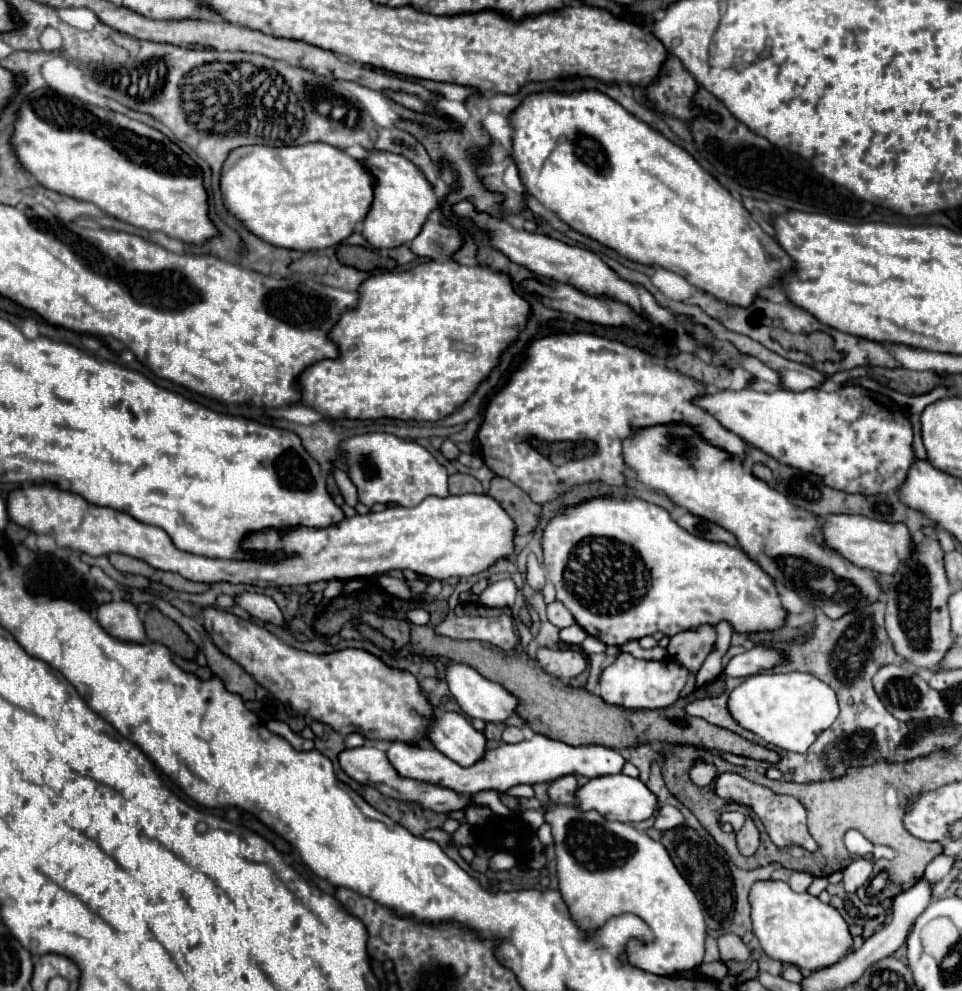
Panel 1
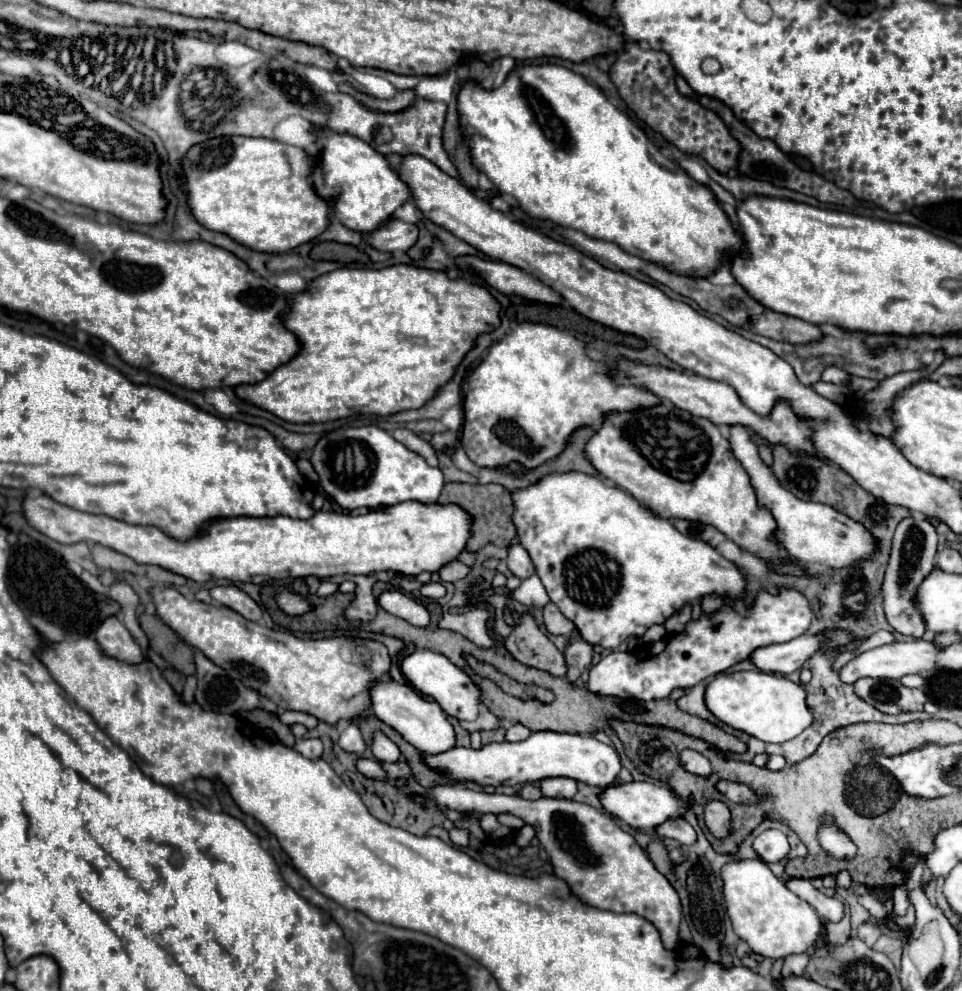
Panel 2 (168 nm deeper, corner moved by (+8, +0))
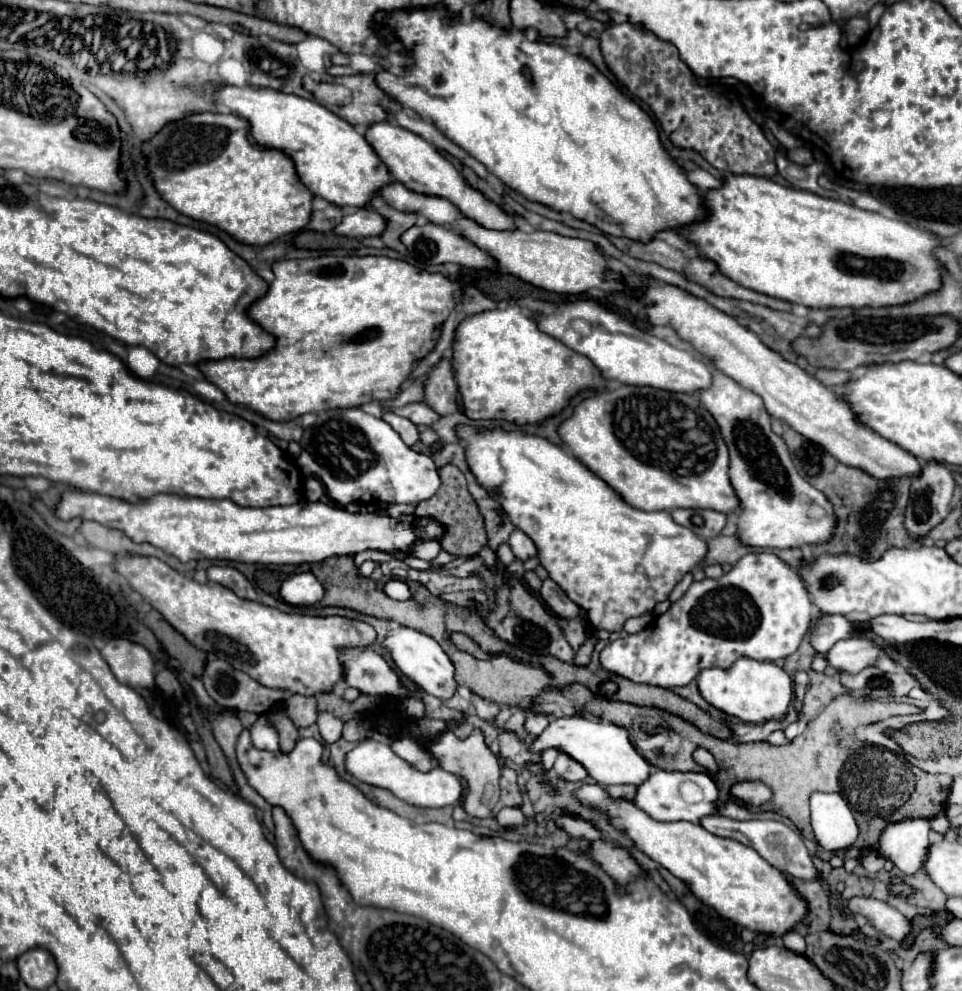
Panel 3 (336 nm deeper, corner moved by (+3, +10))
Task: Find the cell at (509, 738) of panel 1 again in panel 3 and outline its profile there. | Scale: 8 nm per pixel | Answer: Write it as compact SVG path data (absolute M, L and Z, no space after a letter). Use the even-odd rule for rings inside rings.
M531 715L531 717L525 719L525 731L527 731L531 737L539 735L547 725L549 725L549 719L547 719L545 715Z

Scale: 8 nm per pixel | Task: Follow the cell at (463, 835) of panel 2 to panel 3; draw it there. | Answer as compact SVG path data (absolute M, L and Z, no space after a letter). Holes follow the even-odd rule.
M475 729L467 739L459 739L453 731L445 733L441 737L441 741L437 745L431 747L431 753L437 761L437 765L449 773L455 773L455 775L461 775L467 779L469 783L469 795L465 797L465 803L463 803L463 809L467 811L469 817L473 819L487 819L493 815L493 807L495 803L499 801L499 795L501 795L501 787L499 787L499 777L501 777L501 771L499 771L499 761L497 761L497 755L489 749L489 745L485 743L485 735L481 729Z

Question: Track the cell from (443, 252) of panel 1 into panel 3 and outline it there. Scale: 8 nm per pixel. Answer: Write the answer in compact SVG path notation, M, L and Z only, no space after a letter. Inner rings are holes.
M357 209L355 213L349 211L343 223L335 229L335 233L347 237L379 237L383 231L385 231L385 217L371 209Z

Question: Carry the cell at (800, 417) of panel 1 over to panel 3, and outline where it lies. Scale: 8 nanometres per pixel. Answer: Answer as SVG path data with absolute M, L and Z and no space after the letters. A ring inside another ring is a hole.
M577 301L577 303L563 303L559 305L557 315L541 317L537 319L539 329L547 335L563 341L577 353L589 357L593 365L601 371L605 379L615 379L627 385L649 385L655 389L665 389L673 393L701 393L711 387L711 369L703 361L703 357L697 357L691 349L673 347L667 341L637 329L629 321L625 321L621 315L601 307L595 301ZM585 319L591 325L589 335L573 335L567 331L567 321Z

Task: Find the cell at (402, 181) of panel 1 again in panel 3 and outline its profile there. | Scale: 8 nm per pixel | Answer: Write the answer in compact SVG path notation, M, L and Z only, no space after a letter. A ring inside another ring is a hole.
M217 87L213 99L217 105L225 105L249 121L249 139L253 143L287 153L295 163L301 183L313 195L337 207L367 207L377 191L391 183L389 169L367 139L351 123L315 101L259 87Z

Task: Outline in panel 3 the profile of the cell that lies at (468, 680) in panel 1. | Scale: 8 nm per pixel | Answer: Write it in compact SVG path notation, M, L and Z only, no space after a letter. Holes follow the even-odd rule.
M391 625L387 637L383 639L383 649L391 653L391 659L395 661L397 669L403 675L407 675L411 681L415 681L429 695L435 695L445 701L445 699L451 699L455 695L455 691L459 689L459 685L455 681L455 665L433 637L419 633L415 629L409 629L409 627Z

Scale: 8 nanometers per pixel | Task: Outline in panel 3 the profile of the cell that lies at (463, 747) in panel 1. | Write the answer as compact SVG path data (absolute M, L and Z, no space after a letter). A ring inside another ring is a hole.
M371 647L345 649L341 653L345 665L345 683L359 689L363 695L373 697L403 697L409 689L403 687L399 673L387 663L387 659L375 653Z

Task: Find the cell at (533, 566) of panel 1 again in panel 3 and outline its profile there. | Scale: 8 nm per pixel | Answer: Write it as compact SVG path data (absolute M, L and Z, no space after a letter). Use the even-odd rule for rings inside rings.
M515 529L515 531L511 533L511 537L509 537L509 547L511 547L511 551L515 553L515 557L517 557L519 561L527 561L527 559L537 557L537 547L535 547L535 543L533 543L523 531L519 531L519 529Z

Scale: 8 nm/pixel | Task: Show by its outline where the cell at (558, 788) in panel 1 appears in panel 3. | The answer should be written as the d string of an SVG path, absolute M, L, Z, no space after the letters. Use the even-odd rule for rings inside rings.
M561 753L557 759L555 759L555 765L553 765L555 773L563 779L563 781L583 781L587 777L587 771L583 765L579 765L577 761L573 761L571 757L565 757L565 753Z

